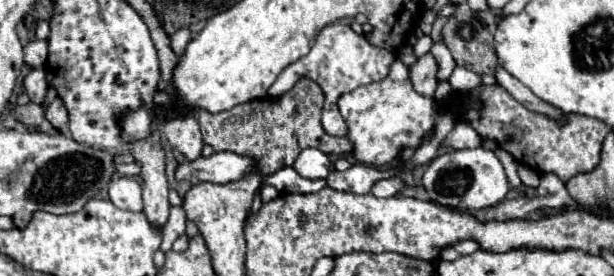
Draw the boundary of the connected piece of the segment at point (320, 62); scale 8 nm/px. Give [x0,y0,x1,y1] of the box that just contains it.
[268,23,394,135]

